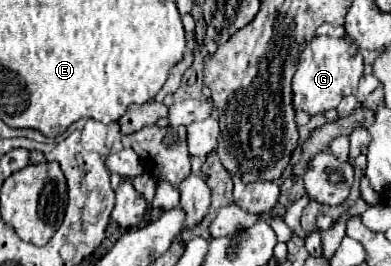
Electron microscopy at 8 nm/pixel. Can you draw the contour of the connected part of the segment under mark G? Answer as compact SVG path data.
M314 37L302 51L298 65L296 65L296 73L292 77L292 101L294 101L294 109L296 111L306 111L310 115L318 115L318 113L326 113L328 109L336 109L338 103L342 101L342 97L346 95L354 95L358 81L362 77L362 55L360 49L354 41L350 39L336 39L336 37Z

